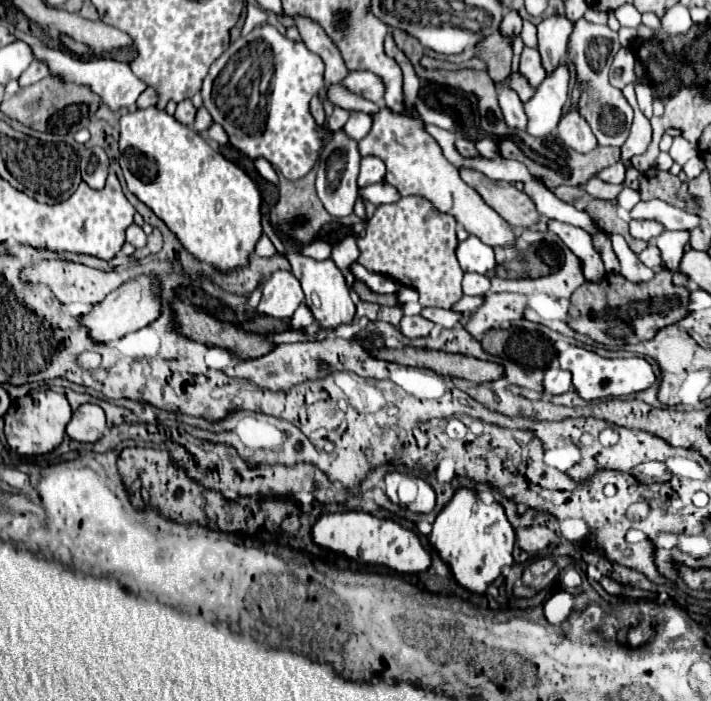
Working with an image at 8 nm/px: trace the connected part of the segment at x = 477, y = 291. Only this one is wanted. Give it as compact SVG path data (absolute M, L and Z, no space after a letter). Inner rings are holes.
M464 273L462 289L465 296L485 296L489 292L489 276L477 273Z

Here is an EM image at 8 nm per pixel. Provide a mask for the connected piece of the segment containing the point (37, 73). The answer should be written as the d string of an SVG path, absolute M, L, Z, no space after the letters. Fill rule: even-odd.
M35 60L35 62L33 62L33 64L29 64L29 68L19 76L19 86L31 86L31 84L39 82L39 80L41 80L41 78L45 78L45 76L49 76L47 66Z

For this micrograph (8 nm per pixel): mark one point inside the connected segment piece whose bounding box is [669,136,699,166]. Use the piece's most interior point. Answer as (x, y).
(681, 151)

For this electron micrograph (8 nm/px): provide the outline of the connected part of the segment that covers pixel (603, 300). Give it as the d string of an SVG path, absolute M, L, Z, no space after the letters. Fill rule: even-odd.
M661 268L647 284L633 284L621 274L605 274L599 282L585 282L573 292L567 324L569 328L589 336L597 344L637 344L653 338L659 328L681 320L687 314L687 298L689 290L673 286L671 272L665 268Z

